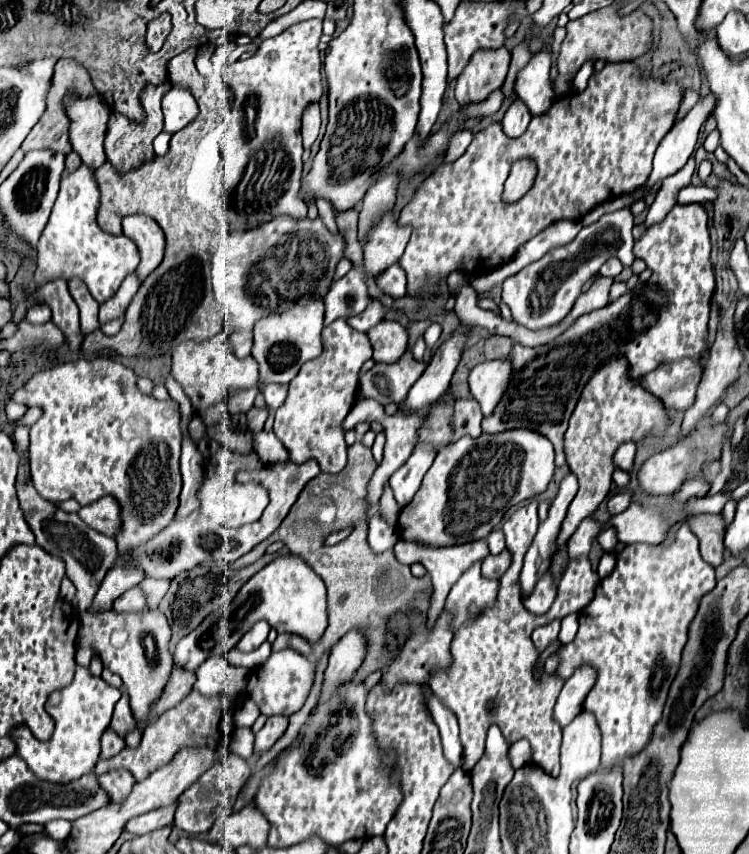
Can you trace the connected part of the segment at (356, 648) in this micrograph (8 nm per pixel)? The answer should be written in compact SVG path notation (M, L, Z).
M353 629L339 643L333 645L331 655L329 655L329 667L325 671L325 683L319 701L327 701L327 695L335 691L341 683L353 679L355 671L363 663L367 653L367 637L361 629Z

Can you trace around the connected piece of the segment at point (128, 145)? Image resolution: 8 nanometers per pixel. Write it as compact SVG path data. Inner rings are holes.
M163 83L163 85L153 86L147 85L141 93L141 107L145 109L145 121L141 123L135 123L135 121L129 121L125 115L119 115L119 113L111 113L109 115L109 123L107 123L107 137L105 137L105 153L107 153L107 159L109 163L125 173L125 171L131 171L139 165L143 165L145 161L153 159L155 153L153 153L153 139L163 131L163 113L161 113L161 99L163 95L171 89L171 83Z

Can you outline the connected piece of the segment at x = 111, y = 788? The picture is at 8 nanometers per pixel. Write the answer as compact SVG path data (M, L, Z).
M113 769L113 771L103 773L99 777L99 783L109 793L111 801L115 803L115 801L121 801L129 795L131 785L135 785L135 779L127 769Z

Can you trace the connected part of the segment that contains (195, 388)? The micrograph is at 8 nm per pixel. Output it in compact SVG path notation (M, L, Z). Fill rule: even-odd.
M215 335L201 343L187 341L175 347L171 351L171 375L183 387L193 407L199 411L215 404L226 407L226 399L229 395L227 387L241 387L241 389L255 387L259 381L259 365L255 363L253 357L245 357L245 359L235 357L227 339L221 335Z

